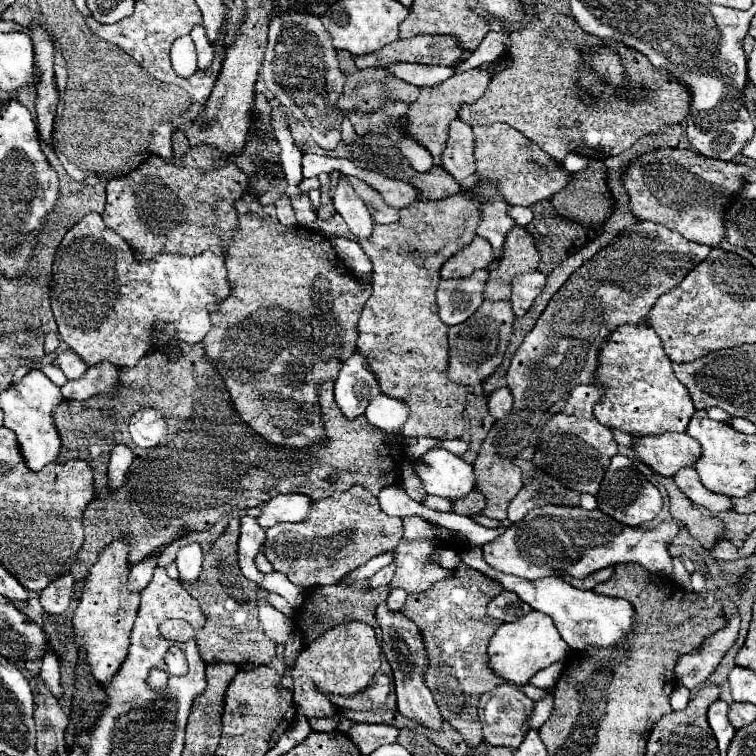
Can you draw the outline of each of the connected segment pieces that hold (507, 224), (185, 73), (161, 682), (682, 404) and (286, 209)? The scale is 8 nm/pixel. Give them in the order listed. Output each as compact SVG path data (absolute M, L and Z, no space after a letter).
M494 199L490 203L484 205L484 217L478 225L478 235L488 239L490 245L494 247L494 255L496 259L502 255L502 247L504 247L504 239L506 239L506 233L516 225L514 219L510 217L508 213L508 205L500 199Z
M190 35L178 37L172 43L170 61L172 61L176 75L180 75L182 79L188 79L190 75L194 75L194 71L198 67L196 67L196 47L194 47L194 41L190 39Z
M152 669L152 671L150 671L150 675L148 675L148 685L150 685L152 689L164 689L166 683L168 683L168 675L166 675L164 671L160 671L160 669Z
M634 325L618 327L618 331L610 333L602 349L596 383L606 385L608 393L594 407L594 417L602 425L638 435L686 431L690 415L694 415L696 409L686 387L674 377L672 365L654 329Z
M280 197L280 199L276 201L276 209L278 209L278 219L280 219L280 223L282 223L284 227L298 227L294 209L290 207L290 203L288 203L284 197Z

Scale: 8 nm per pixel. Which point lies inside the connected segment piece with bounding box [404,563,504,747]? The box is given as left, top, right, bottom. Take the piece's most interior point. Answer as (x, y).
(451, 615)

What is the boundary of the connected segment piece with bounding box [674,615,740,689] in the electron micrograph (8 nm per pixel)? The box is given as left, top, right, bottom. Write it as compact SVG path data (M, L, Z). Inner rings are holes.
M734 615L728 619L726 629L714 633L714 637L710 637L698 651L680 655L674 665L674 673L678 677L678 683L686 685L688 689L694 689L700 683L704 683L708 679L708 675L720 663L724 653L736 641L738 629L740 629L740 617Z

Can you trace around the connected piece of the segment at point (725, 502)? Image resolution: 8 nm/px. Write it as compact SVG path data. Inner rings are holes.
M682 467L676 475L674 475L674 481L678 485L678 489L694 503L694 505L702 505L714 513L718 511L728 511L730 509L730 499L726 495L718 495L710 489L706 489L700 479L698 479L698 473L694 467Z

